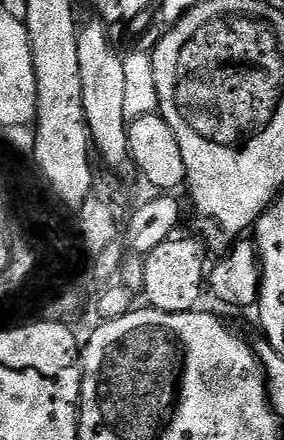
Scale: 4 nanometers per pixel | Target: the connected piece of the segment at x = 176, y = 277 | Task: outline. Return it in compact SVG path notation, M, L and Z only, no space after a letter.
M171 238L160 242L156 250L145 253L144 256L144 286L142 292L146 296L145 303L161 312L180 314L193 312L199 307L198 299L204 296L204 285L207 283L208 263L206 264L207 249L203 241L178 240Z

